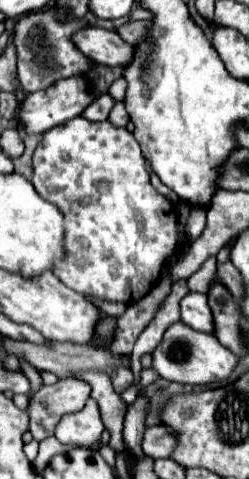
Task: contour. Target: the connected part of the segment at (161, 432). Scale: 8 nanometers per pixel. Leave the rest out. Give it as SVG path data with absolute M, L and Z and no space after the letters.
M159 424L145 430L143 438L143 452L151 458L167 458L171 456L171 450L175 450L175 432L171 428Z

